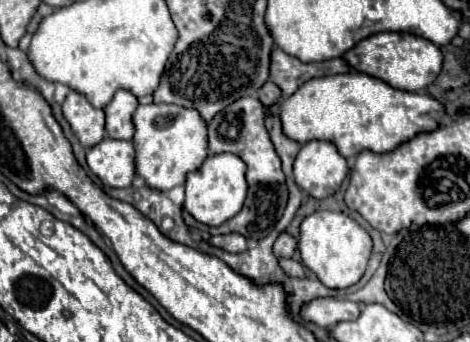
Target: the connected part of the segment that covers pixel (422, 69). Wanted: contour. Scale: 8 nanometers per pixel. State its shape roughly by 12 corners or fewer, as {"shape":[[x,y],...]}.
{"shape":[[378,33],[344,59],[406,91],[442,71],[438,45],[412,33]]}

